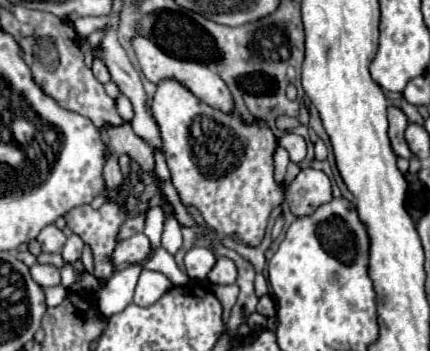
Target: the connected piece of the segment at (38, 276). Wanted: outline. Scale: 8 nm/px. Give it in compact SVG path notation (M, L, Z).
M35 264L31 268L31 276L41 286L59 286L61 284L59 270L55 266L51 266L51 264Z

